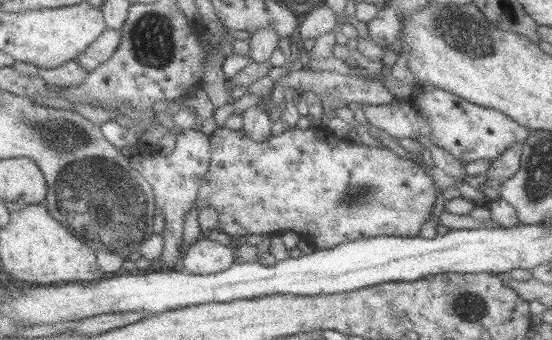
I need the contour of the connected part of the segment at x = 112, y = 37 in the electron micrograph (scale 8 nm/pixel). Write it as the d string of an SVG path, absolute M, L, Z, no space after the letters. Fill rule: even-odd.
M107 28L81 55L77 62L85 70L95 72L102 63L110 60L122 42L122 30Z

